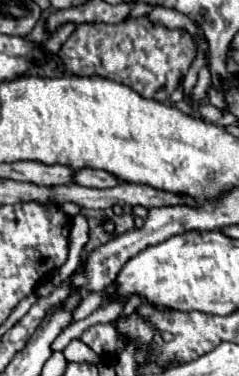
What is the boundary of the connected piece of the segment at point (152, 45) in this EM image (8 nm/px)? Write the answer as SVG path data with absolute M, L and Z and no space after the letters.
M147 17L125 19L119 25L83 23L63 44L57 57L69 73L85 77L101 75L129 85L143 97L167 101L195 59L195 41L185 31L155 27Z

